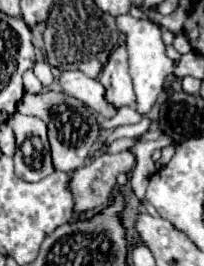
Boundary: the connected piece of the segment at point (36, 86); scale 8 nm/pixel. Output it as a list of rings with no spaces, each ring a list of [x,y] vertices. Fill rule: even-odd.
[[[32,70],[24,74],[24,90],[30,94],[38,94],[42,90],[42,84]]]

